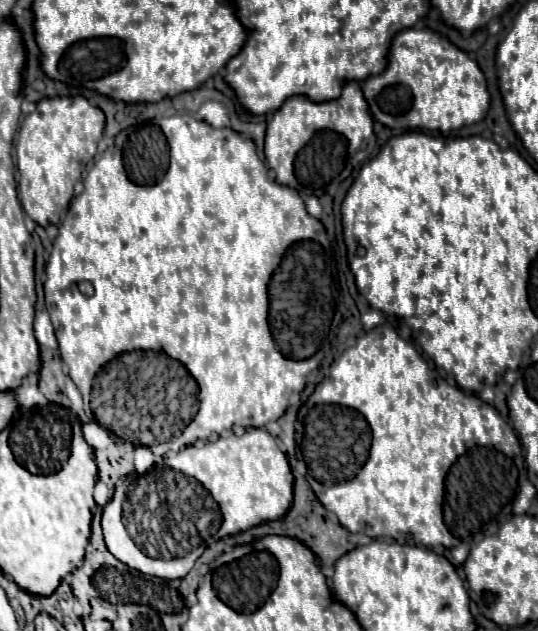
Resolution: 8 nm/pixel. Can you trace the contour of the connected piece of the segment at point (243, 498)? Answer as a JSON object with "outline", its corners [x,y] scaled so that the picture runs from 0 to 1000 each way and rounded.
{"outline":[[[446,678],[431,688],[396,686],[388,696],[364,697],[359,704],[338,708],[333,715],[314,715],[303,723],[309,737],[320,743],[340,748],[344,754],[359,754],[370,761],[396,791],[407,799],[414,827],[403,848],[413,853],[422,848],[441,846],[478,834],[485,827],[519,824],[541,802],[545,792],[545,751],[530,719],[519,713],[511,694],[489,678]]]}

